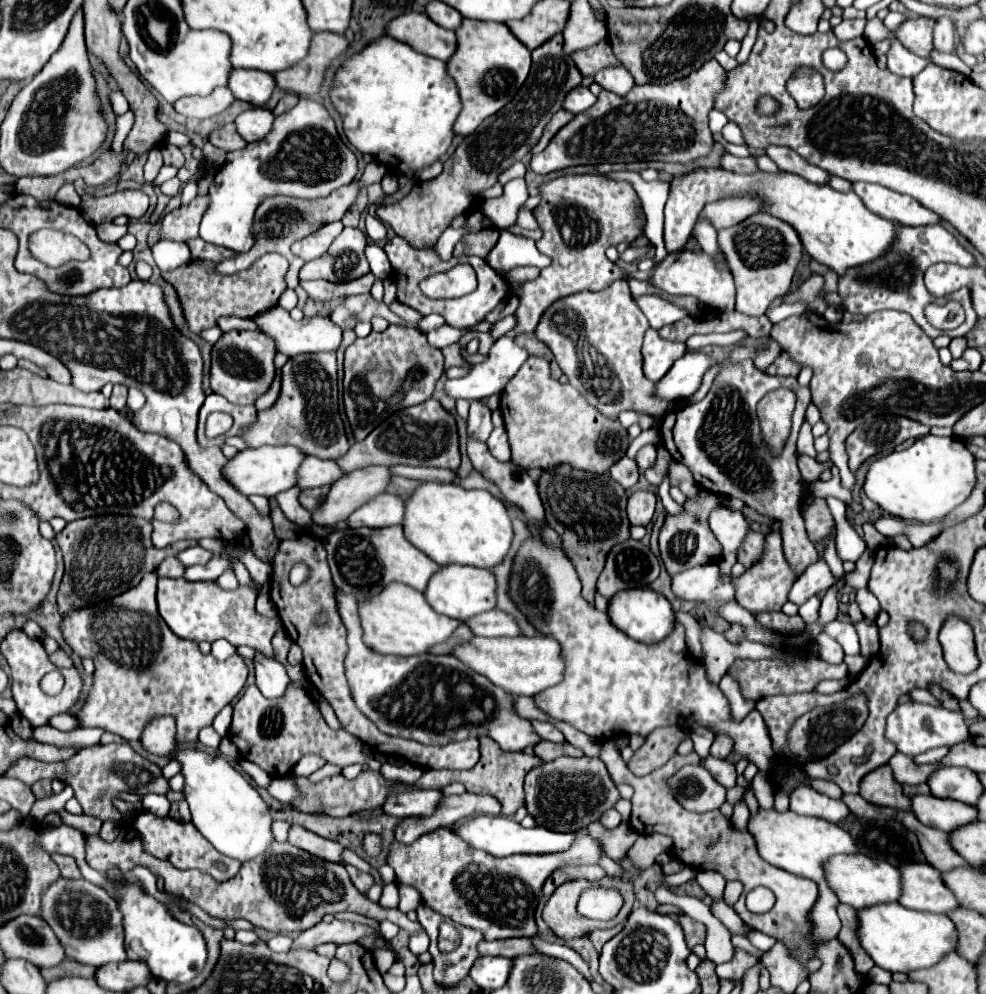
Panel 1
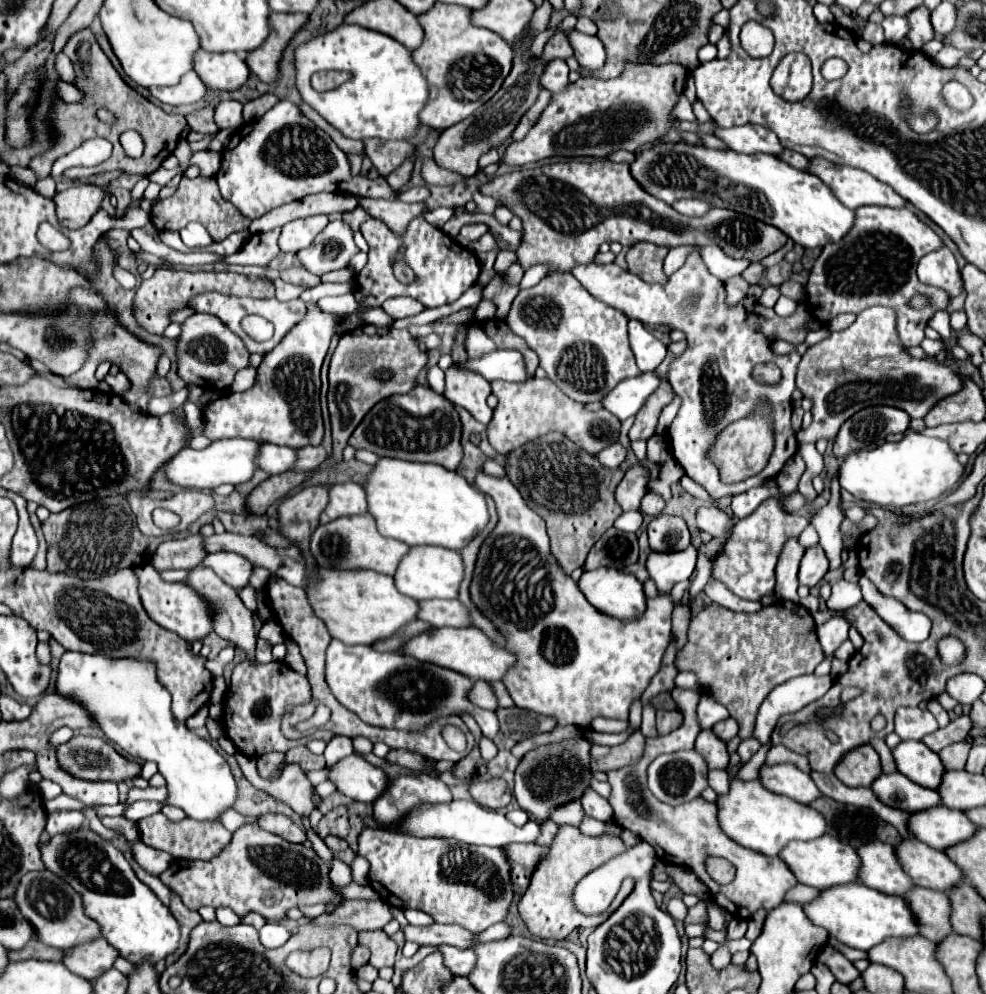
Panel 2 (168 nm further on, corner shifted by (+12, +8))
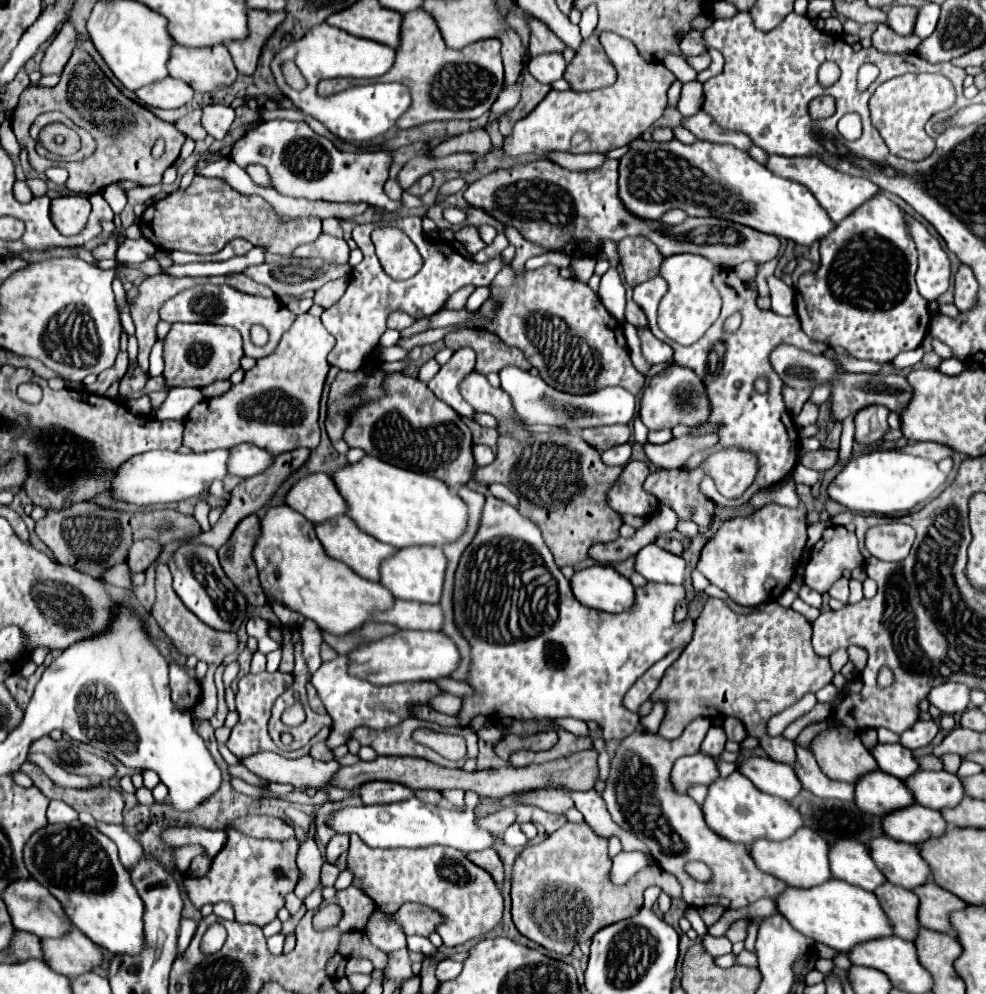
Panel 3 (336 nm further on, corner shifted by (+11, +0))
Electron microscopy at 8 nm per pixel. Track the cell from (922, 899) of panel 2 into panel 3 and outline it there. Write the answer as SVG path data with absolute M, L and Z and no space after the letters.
M884 884L882 888L878 888L874 892L884 908L884 912L888 914L888 918L894 924L894 934L914 942L918 938L918 930L920 930L920 922L918 922L918 906L920 900L912 890L906 888L898 888L894 884Z

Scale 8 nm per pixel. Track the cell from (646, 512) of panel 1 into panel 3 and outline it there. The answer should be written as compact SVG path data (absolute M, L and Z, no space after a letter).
M628 462L614 488L608 492L608 504L618 514L650 516L658 508L658 500L644 490L644 480L650 474L644 462Z

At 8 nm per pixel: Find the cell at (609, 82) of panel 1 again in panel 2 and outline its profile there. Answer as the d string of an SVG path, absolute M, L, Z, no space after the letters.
M575 28L567 30L565 36L569 38L569 44L573 46L575 58L581 64L581 68L597 70L601 68L601 64L605 64L605 48L601 40L597 40L597 36L587 36Z

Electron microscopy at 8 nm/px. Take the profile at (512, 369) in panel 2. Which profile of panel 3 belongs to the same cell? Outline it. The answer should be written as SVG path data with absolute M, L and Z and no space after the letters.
M506 366L500 370L500 384L512 396L514 408L518 416L526 424L552 424L566 428L570 432L580 432L590 426L606 426L606 424L628 424L636 414L636 396L626 392L620 386L602 388L600 392L588 396L572 396L566 392L558 392L550 388L540 376L532 376L530 372L518 366Z

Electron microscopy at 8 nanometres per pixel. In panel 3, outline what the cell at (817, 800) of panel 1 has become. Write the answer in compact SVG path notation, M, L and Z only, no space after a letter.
M748 758L738 768L744 776L748 776L754 786L766 794L778 796L782 800L794 800L798 792L802 792L802 784L792 766L774 762L770 758Z

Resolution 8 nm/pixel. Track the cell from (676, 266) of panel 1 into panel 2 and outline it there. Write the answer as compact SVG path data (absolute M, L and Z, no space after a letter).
M676 247L669 250L669 254L665 256L665 274L671 276L675 270L679 270L685 264L685 260L681 260L681 252L676 252Z

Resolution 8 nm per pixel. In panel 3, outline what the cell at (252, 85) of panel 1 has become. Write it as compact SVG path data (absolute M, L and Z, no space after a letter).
M176 44L168 62L172 78L188 82L196 92L214 92L228 88L236 78L232 56L226 46L214 48L186 48Z

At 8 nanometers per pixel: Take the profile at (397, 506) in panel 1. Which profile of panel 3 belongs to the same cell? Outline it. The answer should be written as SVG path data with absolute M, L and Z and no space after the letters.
M328 474L302 478L286 496L286 504L302 512L310 522L322 524L334 516L346 516L348 506Z

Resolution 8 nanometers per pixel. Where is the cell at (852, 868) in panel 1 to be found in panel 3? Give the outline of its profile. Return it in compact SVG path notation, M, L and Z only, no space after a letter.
M800 828L792 838L782 840L782 842L758 840L750 848L750 854L754 856L754 862L758 864L758 868L784 880L792 888L812 888L812 886L820 886L820 884L832 880L830 858L828 858L830 844L818 832L814 832L810 828Z

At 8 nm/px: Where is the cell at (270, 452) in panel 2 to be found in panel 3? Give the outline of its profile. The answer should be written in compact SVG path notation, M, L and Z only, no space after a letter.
M238 444L230 448L230 462L228 472L240 478L250 478L262 474L274 462L274 456L264 448L254 448L254 444Z

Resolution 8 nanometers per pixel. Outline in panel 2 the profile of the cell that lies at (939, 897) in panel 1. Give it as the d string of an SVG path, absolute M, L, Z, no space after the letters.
M873 840L859 846L857 856L861 860L861 866L857 870L861 884L891 896L903 896L913 886L913 882L897 862L893 846Z

